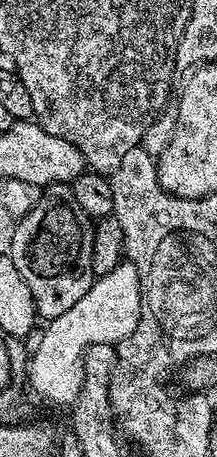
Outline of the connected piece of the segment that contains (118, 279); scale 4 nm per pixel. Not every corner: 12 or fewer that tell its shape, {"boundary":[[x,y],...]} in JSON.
{"boundary":[[121,261],[64,312],[28,358],[28,386],[73,407],[86,354],[117,347],[142,318]]}

